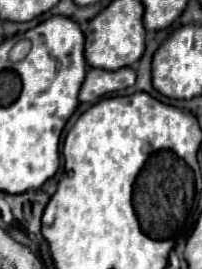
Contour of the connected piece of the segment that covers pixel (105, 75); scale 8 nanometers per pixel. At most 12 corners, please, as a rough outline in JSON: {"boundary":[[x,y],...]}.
{"boundary":[[89,68],[79,102],[135,84],[133,68]]}

